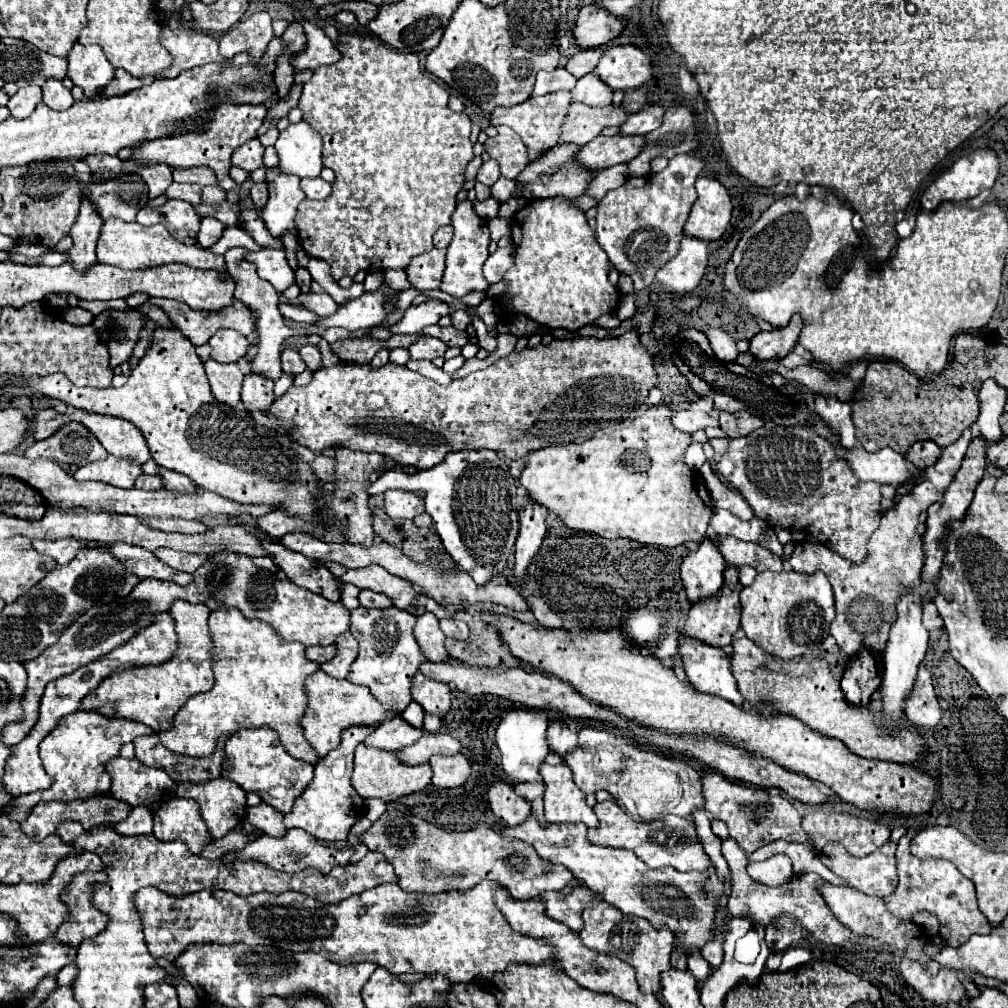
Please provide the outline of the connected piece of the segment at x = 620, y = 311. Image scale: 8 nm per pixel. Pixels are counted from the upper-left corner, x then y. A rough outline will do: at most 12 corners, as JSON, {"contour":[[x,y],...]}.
{"contour":[[625,294],[617,308],[619,320],[633,318],[635,294]]}

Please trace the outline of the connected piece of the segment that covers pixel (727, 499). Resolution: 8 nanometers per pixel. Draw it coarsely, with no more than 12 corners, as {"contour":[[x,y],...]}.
{"contour":[[709,460],[701,466],[715,508],[725,508],[737,518],[755,516],[745,498],[725,486]]}

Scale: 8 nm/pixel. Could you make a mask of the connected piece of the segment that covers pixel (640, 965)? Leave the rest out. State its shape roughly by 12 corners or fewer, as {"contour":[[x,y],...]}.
{"contour":[[607,902],[585,908],[585,946],[617,954],[661,992],[675,934]]}

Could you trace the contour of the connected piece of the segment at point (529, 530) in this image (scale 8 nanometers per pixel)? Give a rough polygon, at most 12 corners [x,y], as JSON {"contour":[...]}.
{"contour":[[527,498],[519,512],[515,576],[521,578],[537,554],[549,512]]}

